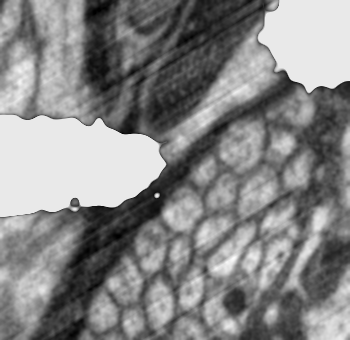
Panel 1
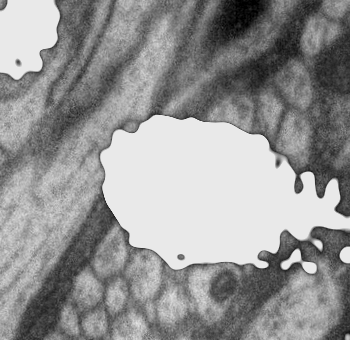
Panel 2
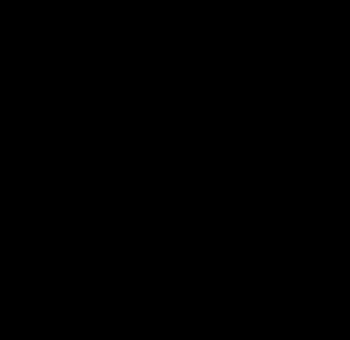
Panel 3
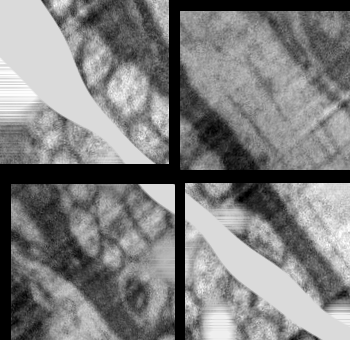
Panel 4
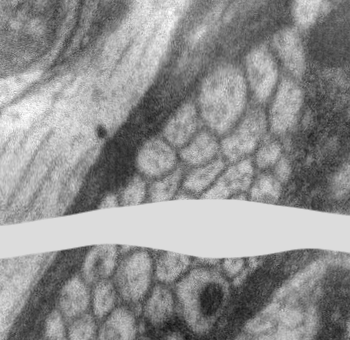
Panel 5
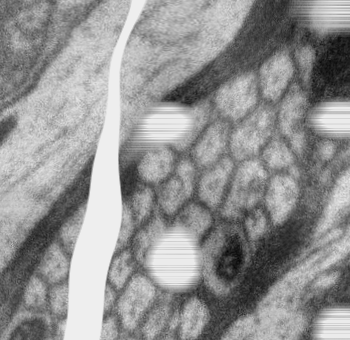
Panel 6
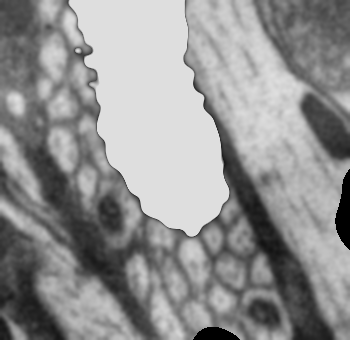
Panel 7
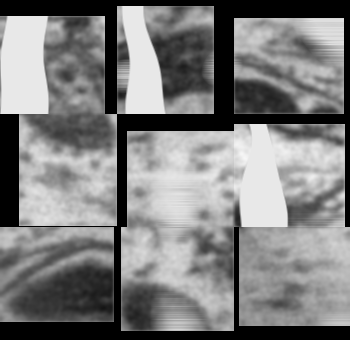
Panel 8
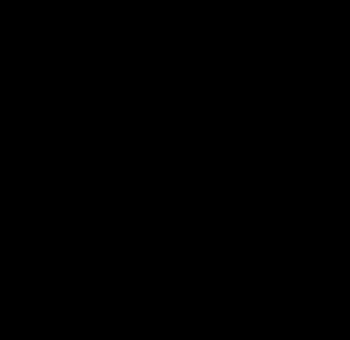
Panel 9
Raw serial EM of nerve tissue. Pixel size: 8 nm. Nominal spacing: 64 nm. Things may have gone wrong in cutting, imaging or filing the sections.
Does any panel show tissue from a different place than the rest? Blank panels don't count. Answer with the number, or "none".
8

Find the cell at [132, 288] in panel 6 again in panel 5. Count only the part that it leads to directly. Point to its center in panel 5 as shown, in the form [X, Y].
[115, 337]

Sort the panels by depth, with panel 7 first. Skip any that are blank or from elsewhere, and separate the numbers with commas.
7, 6, 4, 5, 2, 1

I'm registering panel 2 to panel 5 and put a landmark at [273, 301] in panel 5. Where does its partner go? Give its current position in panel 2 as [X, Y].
[285, 283]

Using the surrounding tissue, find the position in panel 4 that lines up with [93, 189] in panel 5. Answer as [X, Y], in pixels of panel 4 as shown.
[274, 214]

